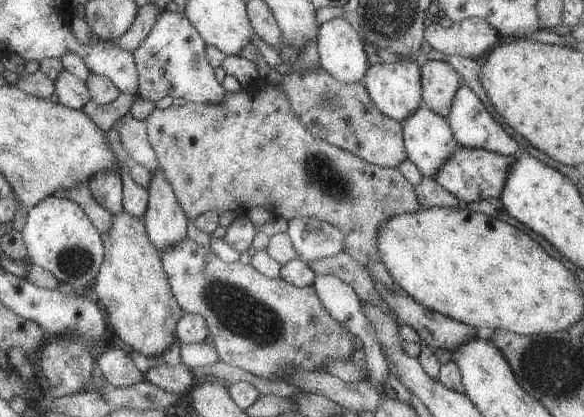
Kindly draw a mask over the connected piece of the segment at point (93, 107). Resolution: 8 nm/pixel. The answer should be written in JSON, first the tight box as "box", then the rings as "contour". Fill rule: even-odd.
{"box":[81,92,135,133],"contour":[[[121,92],[121,95],[119,95],[115,101],[105,103],[105,105],[91,100],[81,111],[83,111],[103,133],[106,133],[115,121],[128,113],[134,98],[135,96],[130,93],[125,94]]]}

